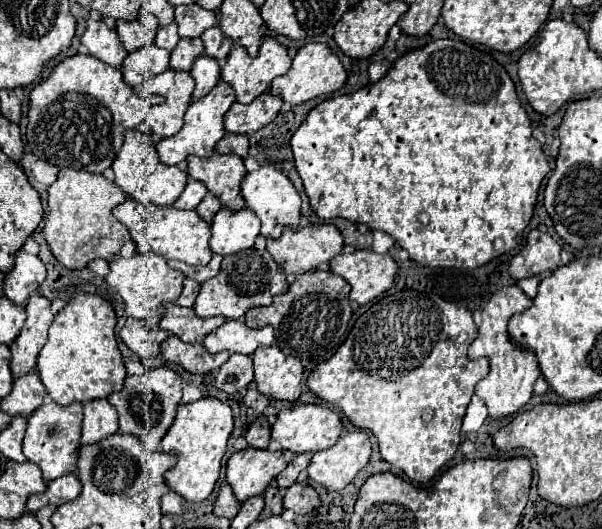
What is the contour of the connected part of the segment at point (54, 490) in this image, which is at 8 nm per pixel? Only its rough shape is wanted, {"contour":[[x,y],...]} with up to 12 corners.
{"contour":[[75,474],[47,484],[43,494],[29,498],[27,510],[49,504],[61,506],[79,498],[81,482]]}

